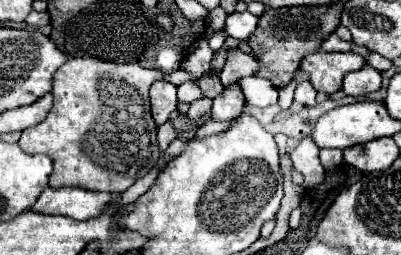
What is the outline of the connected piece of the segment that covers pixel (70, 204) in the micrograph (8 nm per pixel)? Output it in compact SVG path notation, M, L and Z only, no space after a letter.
M46 188L32 212L38 214L64 214L76 220L88 220L98 216L112 200L108 192L90 192L84 188Z

